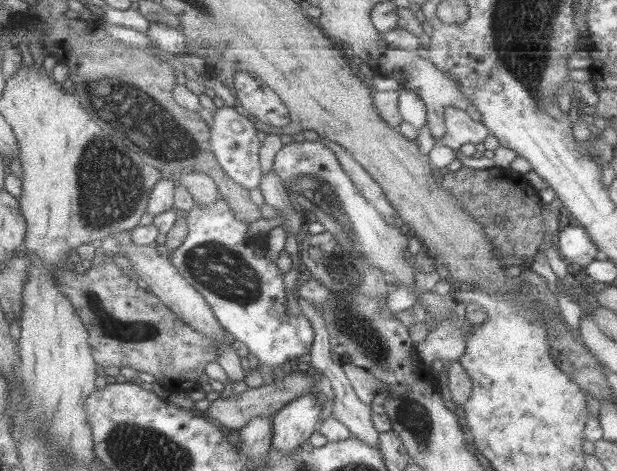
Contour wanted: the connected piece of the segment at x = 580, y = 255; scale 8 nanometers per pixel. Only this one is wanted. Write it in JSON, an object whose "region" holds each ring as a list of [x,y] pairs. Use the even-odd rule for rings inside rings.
{"region":[[[563,223],[555,235],[555,242],[561,256],[575,272],[592,263],[595,258],[601,257],[598,246],[580,223],[575,226]]]}

